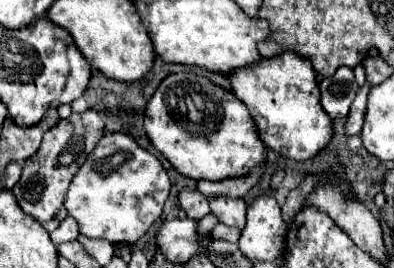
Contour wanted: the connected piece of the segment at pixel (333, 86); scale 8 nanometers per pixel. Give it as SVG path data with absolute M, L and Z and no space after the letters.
M340 67L332 77L324 77L320 81L320 105L332 117L340 119L348 115L348 109L358 93L358 85L354 81L354 73L348 67Z

